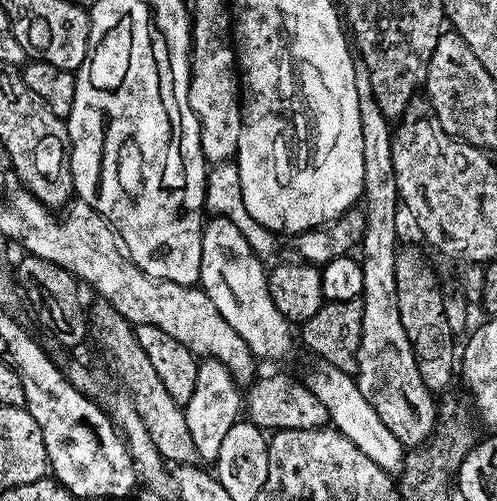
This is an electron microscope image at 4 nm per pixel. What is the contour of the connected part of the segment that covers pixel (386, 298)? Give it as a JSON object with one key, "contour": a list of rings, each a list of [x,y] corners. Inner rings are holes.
{"contour":[[[359,58],[355,59],[354,76],[359,118],[362,121],[364,158],[364,230],[360,243],[360,251],[362,250],[363,254],[360,256],[363,266],[363,318],[362,339],[356,355],[354,379],[362,391],[362,396],[373,406],[383,425],[398,438],[401,445],[416,450],[423,447],[435,433],[437,405],[433,393],[422,382],[398,307],[396,242],[400,199],[392,158],[392,128],[389,119],[382,114],[381,107],[378,106],[370,81],[370,72]]]}

